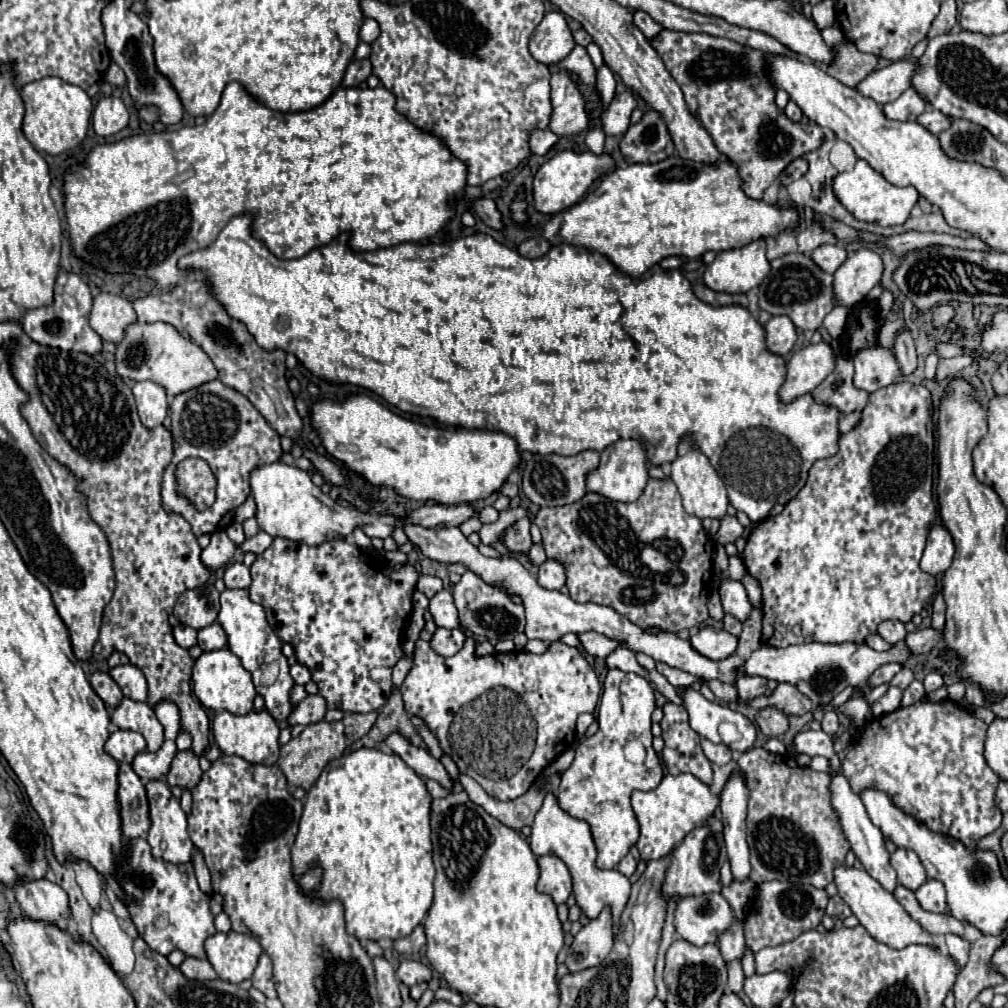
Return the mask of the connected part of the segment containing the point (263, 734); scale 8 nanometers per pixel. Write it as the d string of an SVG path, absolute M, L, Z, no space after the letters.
M251 710L249 714L237 716L231 712L219 712L213 718L213 736L223 754L235 754L245 758L251 764L265 764L271 766L279 760L279 726L275 718L267 710Z

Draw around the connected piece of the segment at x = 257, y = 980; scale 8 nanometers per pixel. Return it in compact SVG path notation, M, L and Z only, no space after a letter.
M263 954L259 958L259 964L255 968L255 974L253 974L253 986L257 990L261 990L267 998L277 998L277 992L275 992L275 984L271 980L273 976L273 966L271 966L271 958L267 954Z

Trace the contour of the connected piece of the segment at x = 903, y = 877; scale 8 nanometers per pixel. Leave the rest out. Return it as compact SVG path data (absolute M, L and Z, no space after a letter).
M897 848L891 854L891 866L897 872L897 880L901 886L905 888L919 888L927 876L925 876L925 868L919 860L919 856L913 850L905 850L905 848Z

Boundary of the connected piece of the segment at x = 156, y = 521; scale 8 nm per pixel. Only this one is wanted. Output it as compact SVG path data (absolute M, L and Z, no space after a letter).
M27 342L27 344L11 344L11 366L13 366L13 376L15 380L19 382L19 386L29 394L29 402L23 404L21 412L25 416L25 420L29 422L35 438L39 440L39 444L59 462L63 464L65 468L69 468L75 478L79 478L81 482L77 482L77 490L85 496L87 500L87 510L89 510L89 516L91 520L105 532L107 540L109 540L109 546L111 546L111 558L113 558L113 570L115 570L115 580L117 580L117 590L113 594L113 600L109 602L109 606L105 608L103 612L103 624L101 624L101 630L99 630L99 638L95 642L95 654L93 658L97 662L103 662L107 660L113 652L123 652L129 656L131 664L137 666L145 678L147 678L147 684L149 684L149 698L147 698L147 704L149 706L157 706L159 702L163 700L169 700L169 702L175 702L179 706L179 716L181 716L181 730L179 732L187 732L191 734L193 738L193 744L191 744L191 752L195 756L203 756L205 750L207 750L207 744L209 744L209 718L203 710L203 706L199 702L193 702L191 698L191 666L193 666L193 658L189 656L189 652L185 648L181 648L175 640L173 640L173 634L171 634L171 624L169 624L169 614L173 610L173 602L187 590L187 588L197 588L197 586L203 586L209 576L211 576L211 570L201 562L201 552L199 552L199 544L197 544L197 538L195 534L191 532L191 526L189 522L185 522L181 516L177 514L167 514L161 506L161 474L165 470L165 466L171 462L171 456L173 456L173 442L171 442L171 432L160 425L156 428L149 430L141 424L139 420L139 414L137 414L137 408L135 408L135 398L133 398L133 390L115 374L109 374L107 368L103 364L99 364L93 356L89 354L75 354L75 352L59 352L59 348L43 348L41 344L35 344L35 342Z

